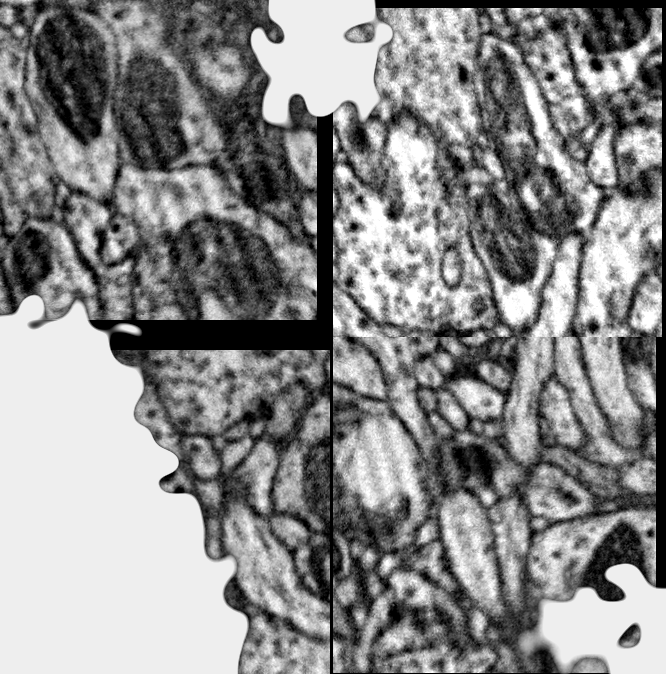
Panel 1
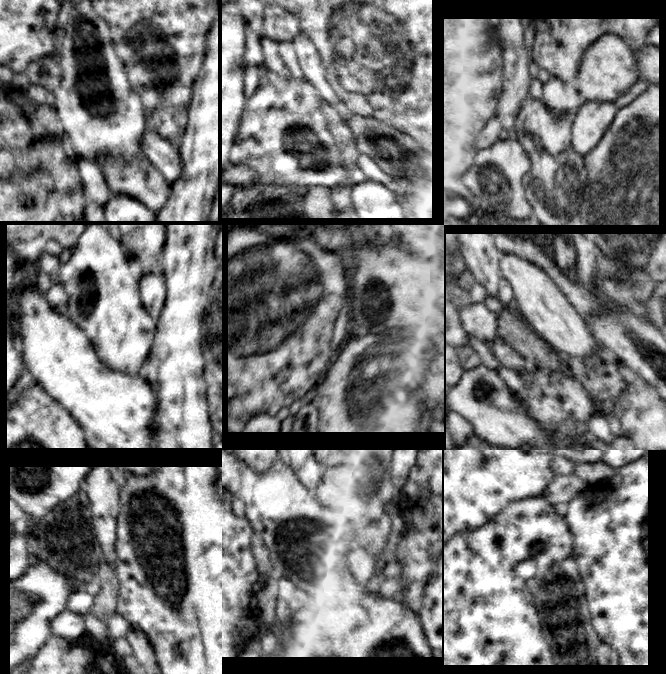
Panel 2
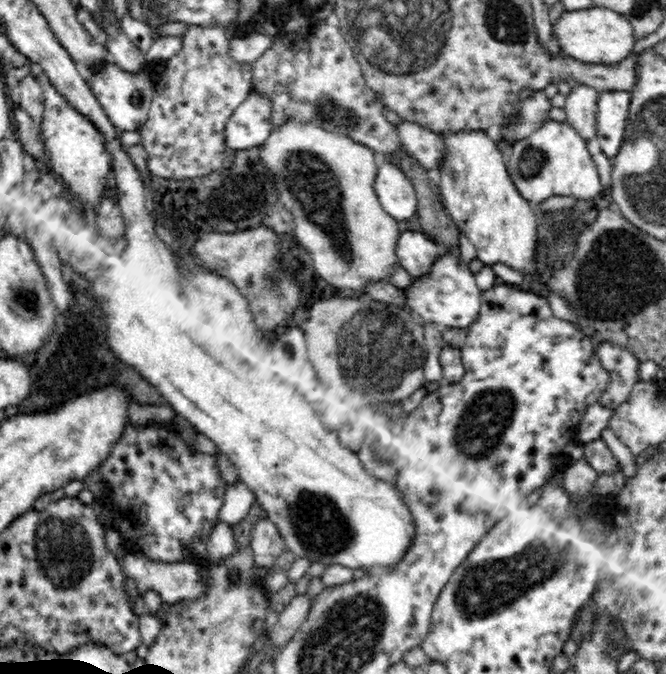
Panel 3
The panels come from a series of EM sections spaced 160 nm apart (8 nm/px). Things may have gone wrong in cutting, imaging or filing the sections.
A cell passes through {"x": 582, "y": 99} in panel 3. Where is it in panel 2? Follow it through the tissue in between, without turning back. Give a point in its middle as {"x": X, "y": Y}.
{"x": 565, "y": 98}

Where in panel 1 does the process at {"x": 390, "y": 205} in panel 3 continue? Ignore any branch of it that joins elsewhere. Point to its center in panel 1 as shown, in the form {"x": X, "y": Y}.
{"x": 304, "y": 149}

